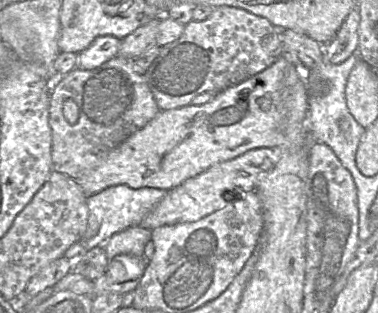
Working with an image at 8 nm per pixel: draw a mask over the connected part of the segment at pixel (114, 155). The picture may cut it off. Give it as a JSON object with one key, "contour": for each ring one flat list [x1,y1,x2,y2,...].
{"contour":[[281,55,264,71,216,93,203,105,187,105,171,110,160,111,143,128,129,136,112,150,97,167,87,171,75,181,87,197,110,186,123,184,138,189,144,187,170,190,209,167,233,159,245,152,262,147,283,147,287,122,306,124,309,91,305,80,293,86,285,85,287,59]]}

